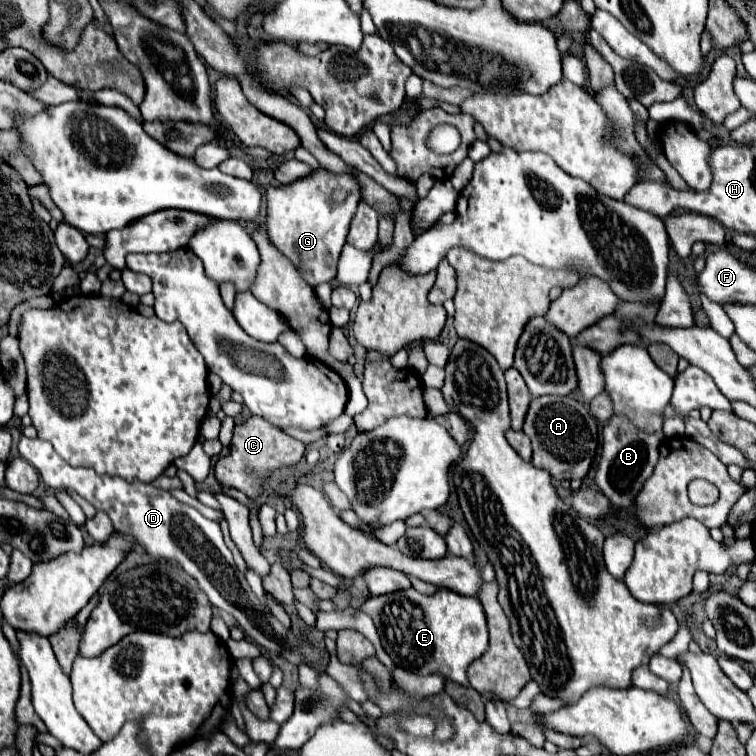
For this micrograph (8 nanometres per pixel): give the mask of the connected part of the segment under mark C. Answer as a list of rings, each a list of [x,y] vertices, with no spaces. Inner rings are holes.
[[[247,418],[243,424],[235,426],[233,442],[231,442],[231,454],[225,458],[219,458],[215,464],[215,478],[221,486],[235,488],[245,492],[247,496],[259,494],[259,478],[267,476],[271,470],[277,470],[281,466],[291,466],[301,460],[305,454],[307,444],[287,436],[281,430],[275,430],[269,422],[263,422],[263,418]]]

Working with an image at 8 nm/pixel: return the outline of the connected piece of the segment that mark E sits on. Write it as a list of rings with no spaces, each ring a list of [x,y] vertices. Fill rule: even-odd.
[[[413,588],[373,596],[363,604],[381,636],[383,648],[393,662],[413,674],[443,674],[457,684],[467,686],[467,666],[479,658],[489,646],[487,620],[479,598],[463,596],[447,588],[439,588],[431,596],[423,596]]]

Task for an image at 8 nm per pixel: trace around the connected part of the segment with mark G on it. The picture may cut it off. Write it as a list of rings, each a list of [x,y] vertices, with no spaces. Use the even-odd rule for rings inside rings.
[[[325,168],[313,170],[307,178],[301,178],[299,182],[291,182],[287,186],[269,188],[267,190],[267,234],[273,246],[283,252],[295,266],[301,270],[301,276],[315,288],[321,282],[329,282],[335,278],[337,272],[337,260],[341,254],[341,248],[345,244],[345,238],[349,232],[351,218],[355,216],[355,210],[361,202],[361,186],[353,174],[331,174]]]

